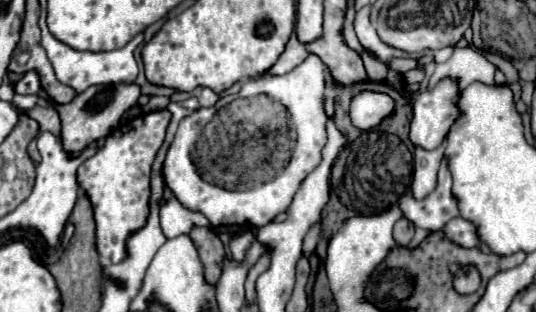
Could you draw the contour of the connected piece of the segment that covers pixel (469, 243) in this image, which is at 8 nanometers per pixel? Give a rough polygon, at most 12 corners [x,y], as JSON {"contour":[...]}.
{"contour":[[454,217],[444,227],[448,239],[462,247],[478,247],[476,225]]}

